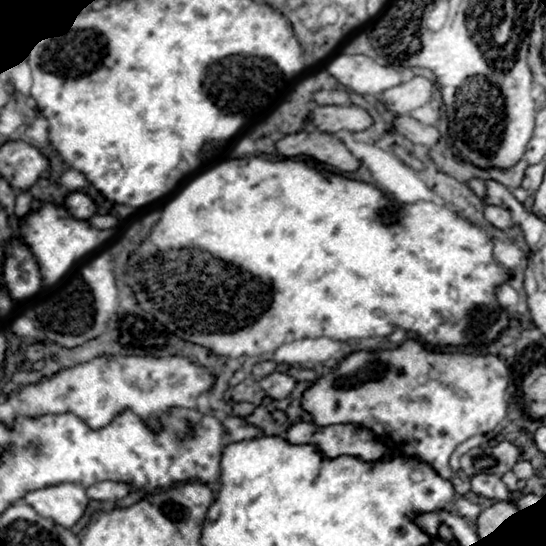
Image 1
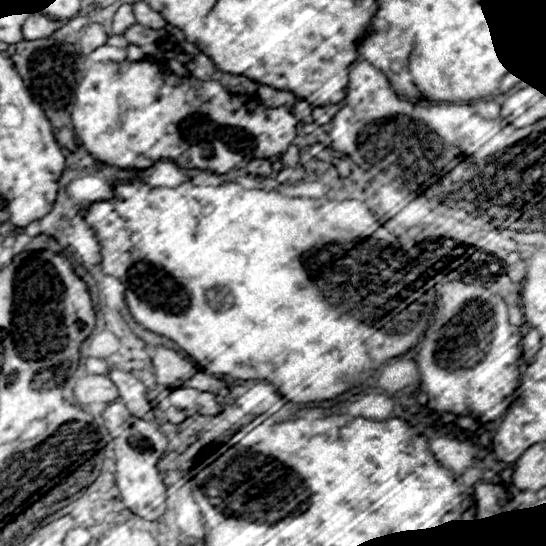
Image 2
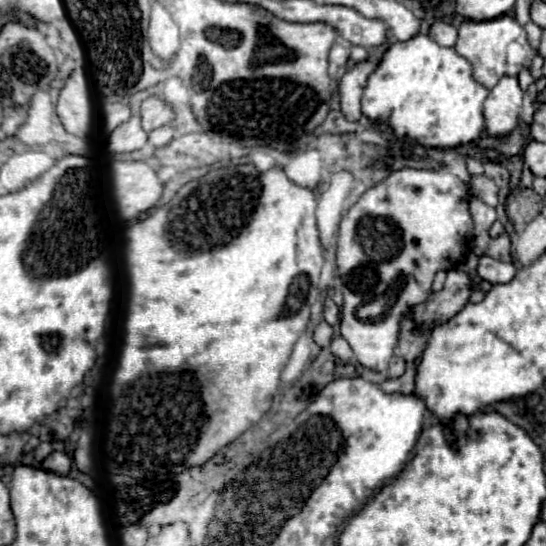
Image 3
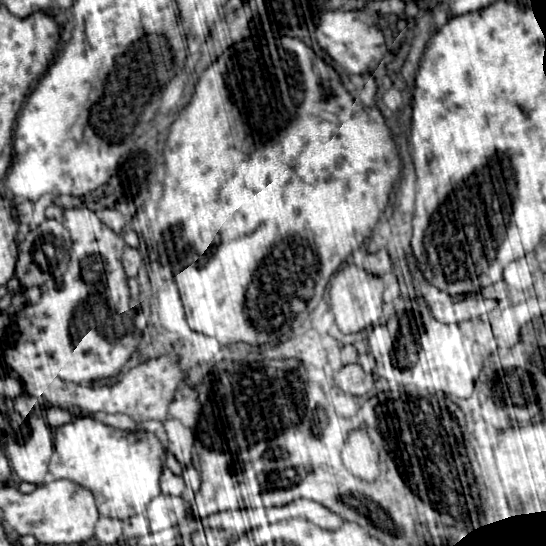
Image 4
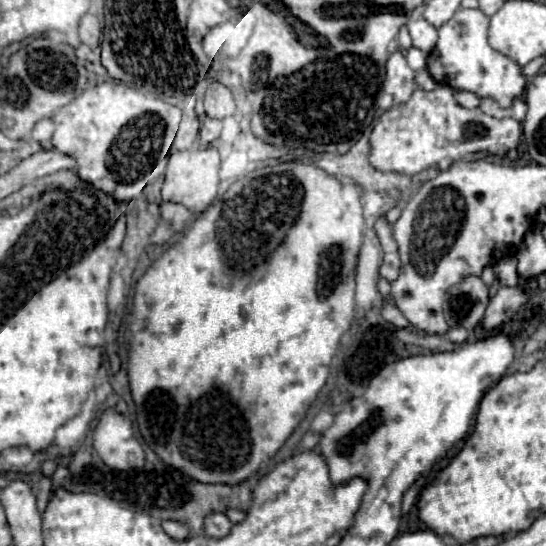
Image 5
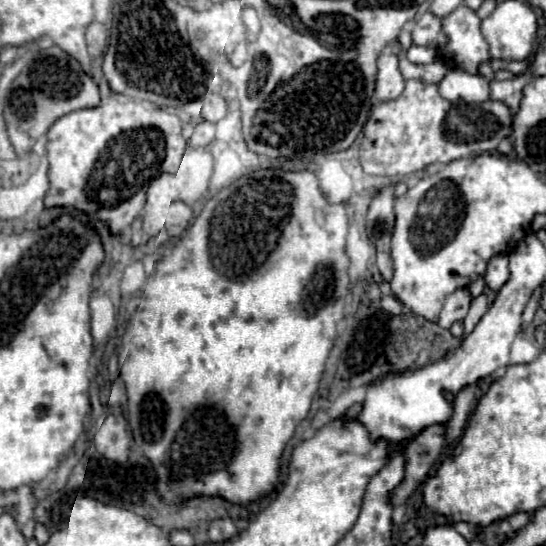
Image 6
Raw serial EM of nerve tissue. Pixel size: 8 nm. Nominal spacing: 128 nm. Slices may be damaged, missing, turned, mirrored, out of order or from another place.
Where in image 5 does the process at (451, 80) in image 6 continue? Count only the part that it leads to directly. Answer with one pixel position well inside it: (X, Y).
(465, 98)

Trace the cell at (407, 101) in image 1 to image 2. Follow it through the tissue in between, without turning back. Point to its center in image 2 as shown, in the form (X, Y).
(89, 388)

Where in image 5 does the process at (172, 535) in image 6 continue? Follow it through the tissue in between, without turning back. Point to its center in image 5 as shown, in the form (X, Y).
(178, 531)

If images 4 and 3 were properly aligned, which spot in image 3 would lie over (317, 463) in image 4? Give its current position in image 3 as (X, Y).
(213, 46)

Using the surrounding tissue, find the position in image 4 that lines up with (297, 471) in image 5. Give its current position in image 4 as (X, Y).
(177, 48)

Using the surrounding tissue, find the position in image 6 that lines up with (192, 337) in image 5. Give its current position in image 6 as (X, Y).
(189, 330)

